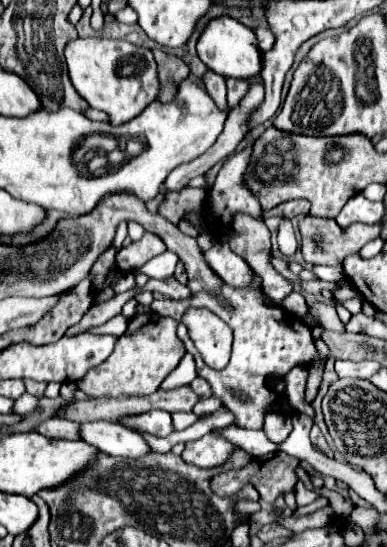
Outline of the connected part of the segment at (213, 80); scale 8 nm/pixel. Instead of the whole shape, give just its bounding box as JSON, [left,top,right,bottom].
[204,72,230,112]

